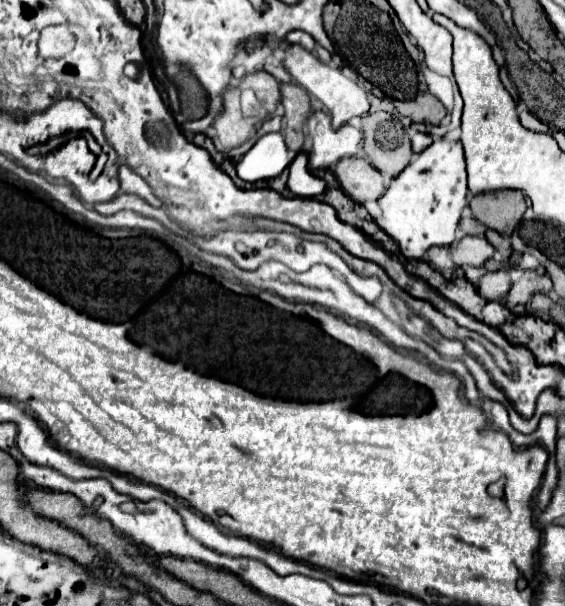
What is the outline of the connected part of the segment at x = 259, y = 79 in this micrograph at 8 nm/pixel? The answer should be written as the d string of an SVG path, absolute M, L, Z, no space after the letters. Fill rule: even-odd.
M254 72L244 78L244 88L252 88L256 92L256 98L262 102L262 110L266 116L274 114L276 104L280 100L280 84L278 80L268 72Z

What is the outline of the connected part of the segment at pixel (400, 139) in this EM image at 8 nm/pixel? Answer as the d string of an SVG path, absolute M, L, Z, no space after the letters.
M390 116L368 128L364 134L364 152L372 166L388 176L400 174L400 170L410 164L412 148L406 130L398 116Z

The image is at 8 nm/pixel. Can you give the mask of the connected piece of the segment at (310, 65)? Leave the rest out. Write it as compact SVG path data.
M290 44L286 48L286 58L284 58L284 68L292 74L292 78L296 80L298 86L302 86L308 94L316 96L330 112L332 116L332 126L334 128L340 128L342 124L346 124L350 118L354 116L362 116L368 112L370 104L368 104L368 98L366 98L366 92L356 84L352 82L350 78L346 78L342 74L340 68L330 68L328 64L320 62L316 58L316 54L304 50L302 46L298 44Z

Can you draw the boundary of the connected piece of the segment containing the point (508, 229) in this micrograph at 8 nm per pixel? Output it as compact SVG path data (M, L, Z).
M496 190L476 194L470 202L472 216L500 234L512 234L526 212L526 200L520 190Z

